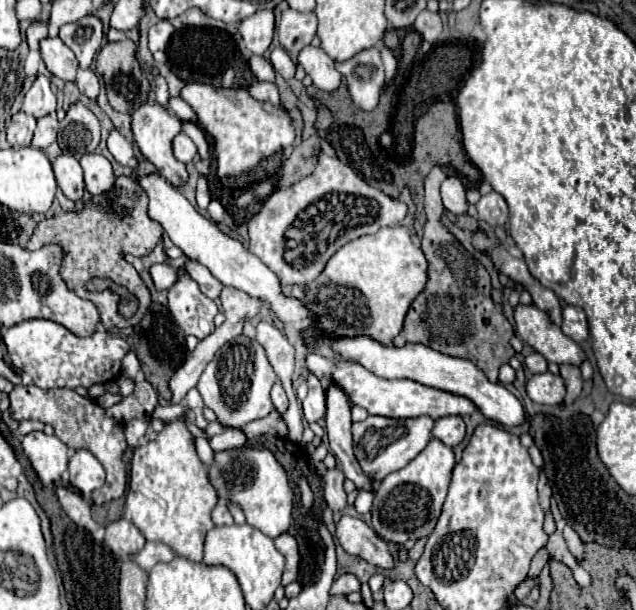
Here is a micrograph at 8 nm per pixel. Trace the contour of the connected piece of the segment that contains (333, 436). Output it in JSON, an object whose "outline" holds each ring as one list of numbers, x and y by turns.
{"outline":[[329,385,327,389,327,439,333,455,341,461,343,473,355,483,357,489,371,487,369,479,363,475,359,463,353,457,351,447,351,401,339,385]]}

